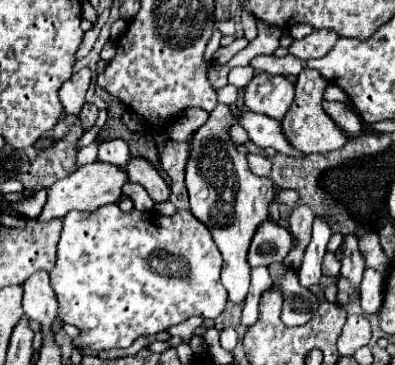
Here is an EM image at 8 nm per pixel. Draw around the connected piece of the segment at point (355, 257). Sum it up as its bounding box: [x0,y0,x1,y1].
[341,235,365,289]

